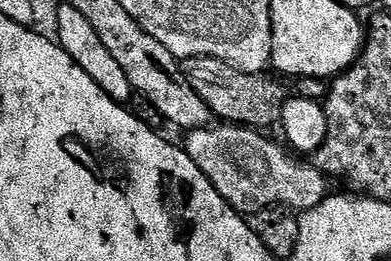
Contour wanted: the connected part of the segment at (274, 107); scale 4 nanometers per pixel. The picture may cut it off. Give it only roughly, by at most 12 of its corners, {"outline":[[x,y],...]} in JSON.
{"outline":[[183,58],[186,83],[215,119],[259,132],[282,120],[288,91],[269,73]]}

